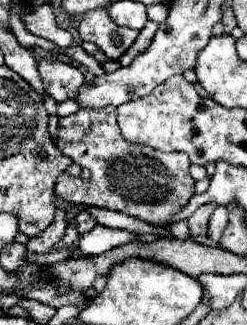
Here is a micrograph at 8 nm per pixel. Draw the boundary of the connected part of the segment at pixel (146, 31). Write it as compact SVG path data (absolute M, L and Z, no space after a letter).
M148 21L146 23L146 27L144 29L140 29L140 35L136 37L136 41L132 43L132 47L118 59L120 61L120 65L130 65L132 63L132 59L136 57L136 55L140 55L140 53L144 53L146 49L148 49L148 45L152 43L152 39L154 39L154 33L156 33L156 29L158 29L158 25L156 23L152 23L152 21Z

